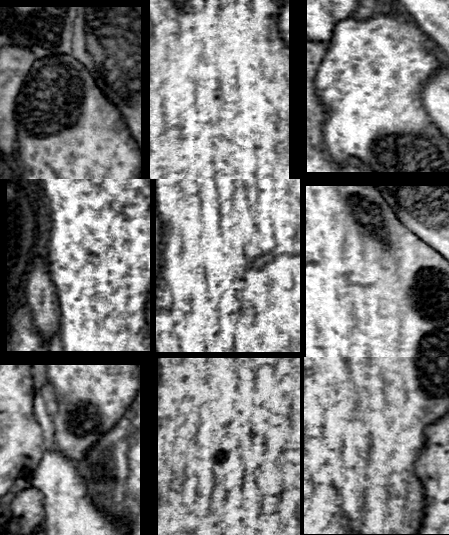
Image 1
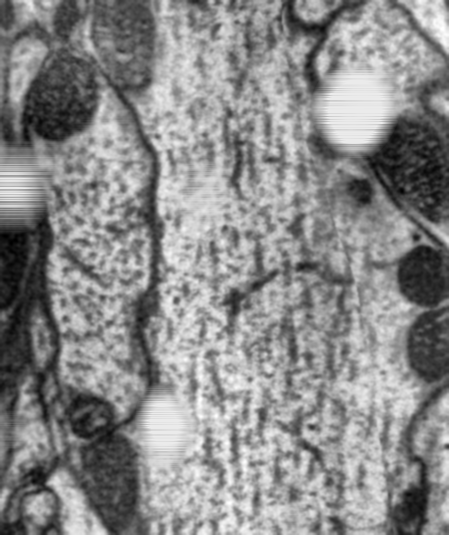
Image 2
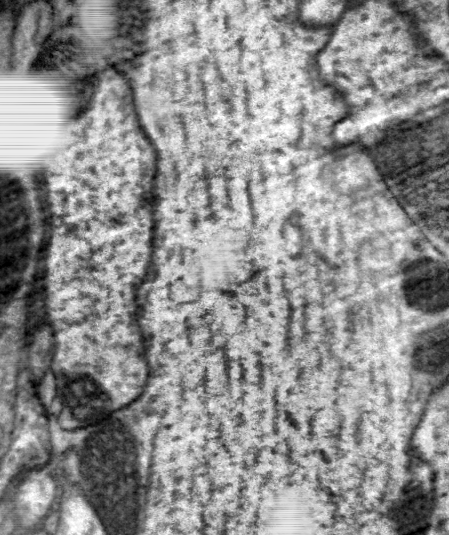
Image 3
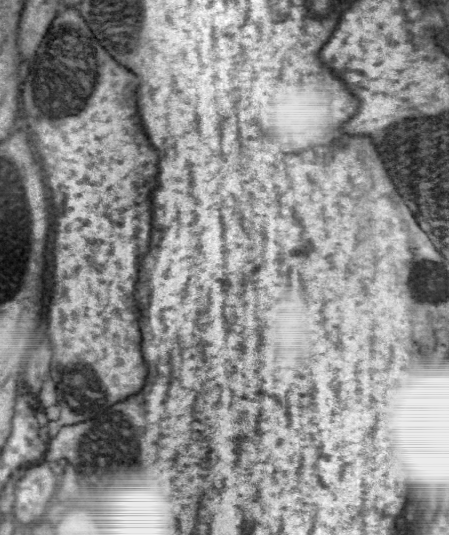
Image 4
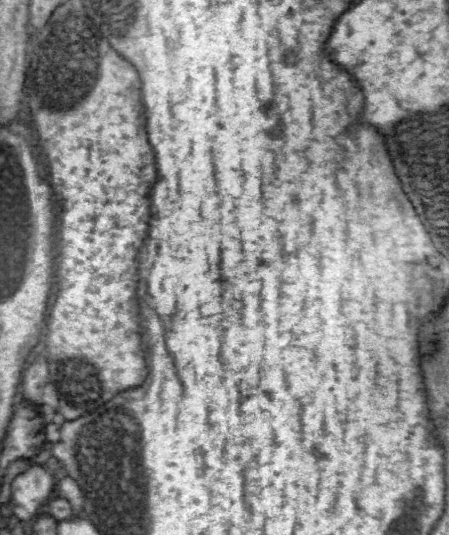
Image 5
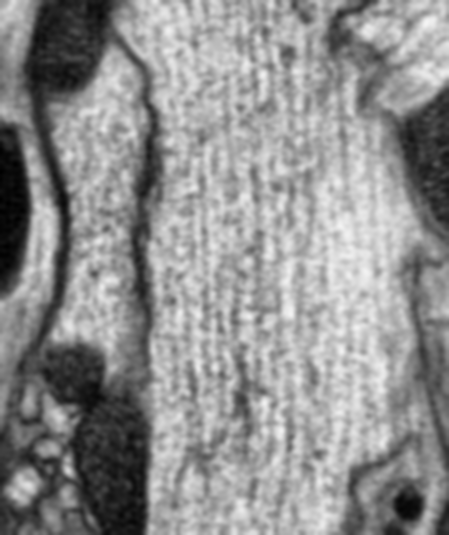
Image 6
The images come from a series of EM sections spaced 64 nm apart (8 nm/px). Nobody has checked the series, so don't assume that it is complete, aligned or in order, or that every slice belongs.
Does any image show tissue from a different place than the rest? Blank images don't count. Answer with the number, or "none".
none

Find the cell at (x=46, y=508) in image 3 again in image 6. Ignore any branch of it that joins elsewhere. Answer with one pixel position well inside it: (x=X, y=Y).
(x=24, y=488)

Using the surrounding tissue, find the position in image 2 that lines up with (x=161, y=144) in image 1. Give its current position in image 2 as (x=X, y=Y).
(x=174, y=154)

